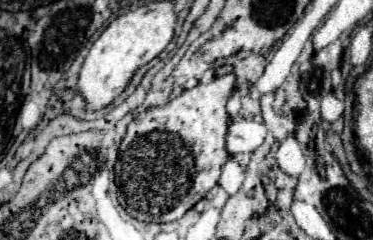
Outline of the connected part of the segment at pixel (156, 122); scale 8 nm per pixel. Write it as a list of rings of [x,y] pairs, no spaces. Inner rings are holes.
[[[232,73],[220,75],[206,85],[200,83],[180,93],[164,107],[150,107],[134,117],[120,143],[120,153],[114,167],[118,201],[126,209],[126,213],[130,213],[140,221],[154,221],[154,223],[176,221],[218,183],[220,167],[230,159],[226,151],[226,135],[230,121],[226,103],[234,93],[234,85],[236,85],[236,75]]]

